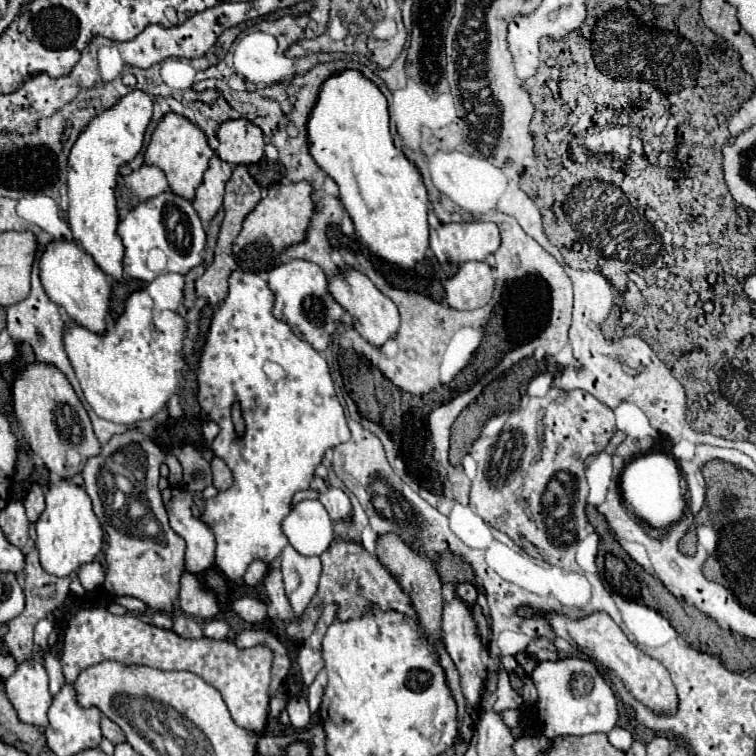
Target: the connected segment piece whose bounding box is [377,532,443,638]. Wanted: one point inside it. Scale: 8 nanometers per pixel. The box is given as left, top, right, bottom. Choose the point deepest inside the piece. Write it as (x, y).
(417, 576)

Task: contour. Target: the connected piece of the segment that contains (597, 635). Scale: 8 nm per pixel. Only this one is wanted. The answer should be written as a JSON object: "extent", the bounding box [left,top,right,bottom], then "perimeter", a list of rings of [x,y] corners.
{"extent":[517,606,677,714],"perimeter":[[[519,606],[517,608],[517,616],[519,618],[531,618],[531,616],[541,616],[547,620],[547,624],[551,626],[551,630],[567,640],[575,650],[579,650],[581,654],[585,654],[587,658],[591,658],[593,662],[597,664],[603,664],[605,668],[611,668],[627,686],[627,690],[639,700],[643,702],[645,706],[649,706],[651,710],[661,710],[661,712],[669,712],[673,714],[677,710],[677,696],[675,696],[675,688],[673,688],[673,682],[669,678],[669,672],[667,668],[647,656],[643,650],[639,650],[625,634],[623,630],[611,620],[609,614],[605,612],[591,612],[583,618],[569,618],[565,614],[557,614],[557,612],[539,612],[531,606]]]}

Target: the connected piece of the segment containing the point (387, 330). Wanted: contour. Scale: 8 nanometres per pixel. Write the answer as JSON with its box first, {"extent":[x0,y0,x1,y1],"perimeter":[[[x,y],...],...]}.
{"extent":[329,268,399,346],"perimeter":[[[341,268],[335,276],[329,278],[329,292],[351,314],[353,326],[367,342],[375,346],[383,346],[389,338],[395,336],[399,326],[399,310],[393,304],[393,300],[381,294],[381,290],[377,290],[377,286],[363,272],[353,268]]]}

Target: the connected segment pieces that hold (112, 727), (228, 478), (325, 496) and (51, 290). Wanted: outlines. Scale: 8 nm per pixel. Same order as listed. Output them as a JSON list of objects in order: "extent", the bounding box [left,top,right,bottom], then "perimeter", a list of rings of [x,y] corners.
[{"extent":[101,716,125,744],"perimeter":[[[107,716],[101,718],[101,732],[103,732],[103,736],[105,736],[107,740],[111,740],[113,744],[117,744],[117,742],[125,742],[123,730],[121,730],[113,720],[109,720]]]},{"extent":[213,458,233,490],"perimeter":[[[213,458],[213,486],[217,490],[227,490],[233,482],[233,476],[231,476],[231,470],[227,468],[227,464],[221,460],[221,458]]]},{"extent":[319,486,353,520],"perimeter":[[[327,486],[325,490],[319,492],[319,502],[327,508],[331,520],[349,518],[349,516],[353,514],[353,510],[351,510],[351,502],[349,502],[347,494],[345,494],[341,488]]]},{"extent":[39,240,111,332],"perimeter":[[[51,240],[39,258],[39,276],[45,292],[55,304],[61,304],[69,318],[93,332],[103,332],[109,312],[111,286],[105,272],[95,264],[95,260],[73,240]]]}]

